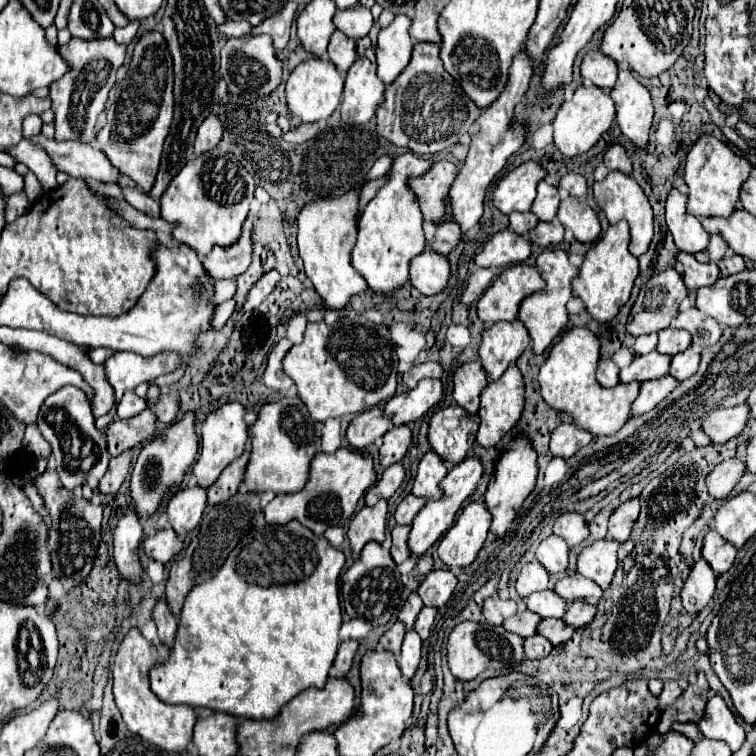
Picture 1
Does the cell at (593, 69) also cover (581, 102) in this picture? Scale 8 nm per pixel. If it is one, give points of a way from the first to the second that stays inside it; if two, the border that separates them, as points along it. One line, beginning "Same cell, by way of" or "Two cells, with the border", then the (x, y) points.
Two cells, with the border (584, 83), (598, 86), (599, 88), (602, 88), (604, 91), (609, 92)

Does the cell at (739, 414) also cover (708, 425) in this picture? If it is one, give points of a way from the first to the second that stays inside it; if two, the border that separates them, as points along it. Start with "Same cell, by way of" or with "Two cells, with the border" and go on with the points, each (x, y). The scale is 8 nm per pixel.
Same cell, by way of (723, 422)

